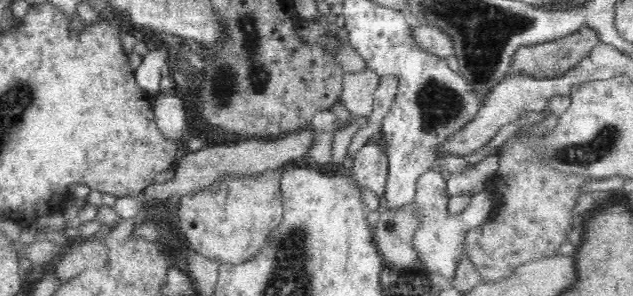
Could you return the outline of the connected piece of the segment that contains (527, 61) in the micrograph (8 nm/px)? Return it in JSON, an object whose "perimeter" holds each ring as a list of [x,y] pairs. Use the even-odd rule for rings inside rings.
{"perimeter":[[[582,29],[550,42],[522,46],[513,58],[509,74],[527,72],[538,80],[562,76],[575,69],[596,44],[596,33]]]}

